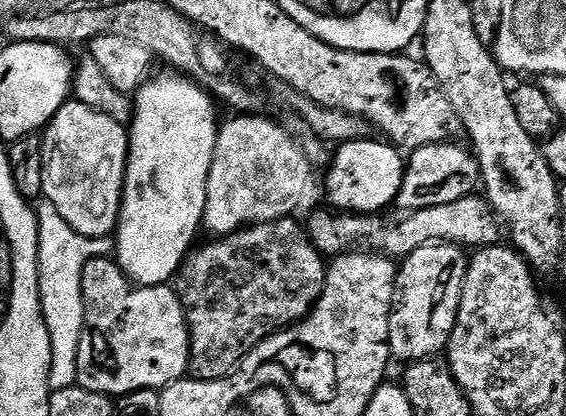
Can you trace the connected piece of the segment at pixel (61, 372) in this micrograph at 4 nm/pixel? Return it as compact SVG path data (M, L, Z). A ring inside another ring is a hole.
M42 201L37 204L38 216L38 284L44 321L52 341L52 365L50 366L51 392L68 389L78 381L78 354L82 344L82 330L86 327L86 306L82 292L84 265L111 250L109 238L89 239L76 233L56 213L56 205Z

